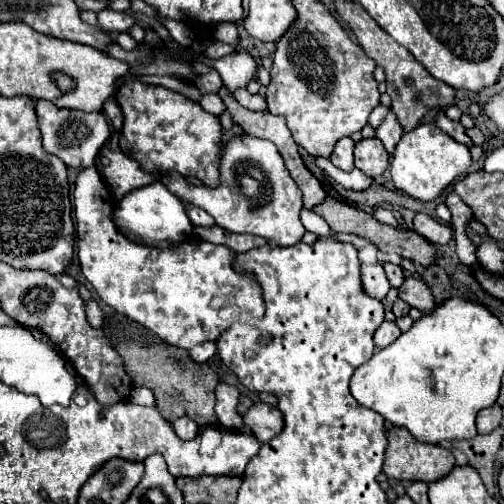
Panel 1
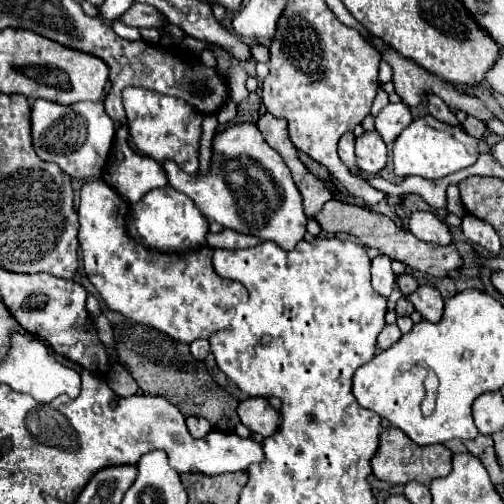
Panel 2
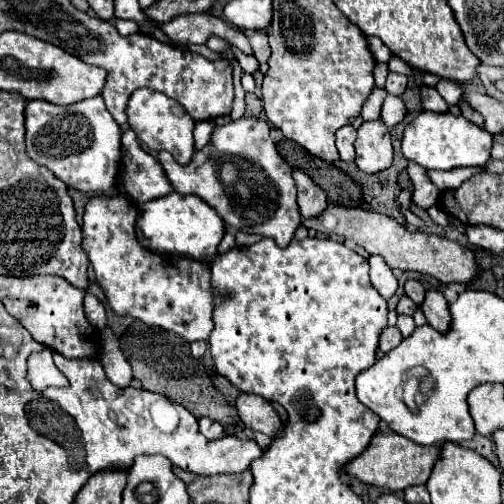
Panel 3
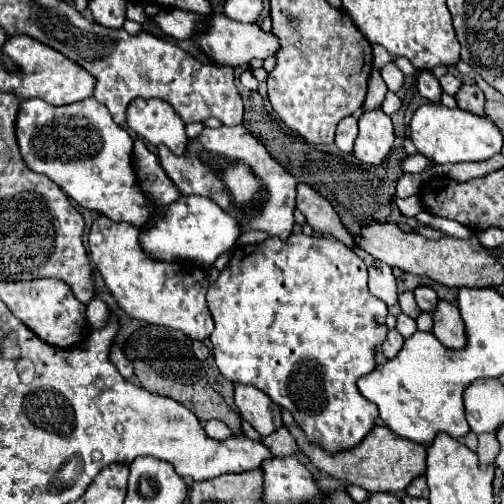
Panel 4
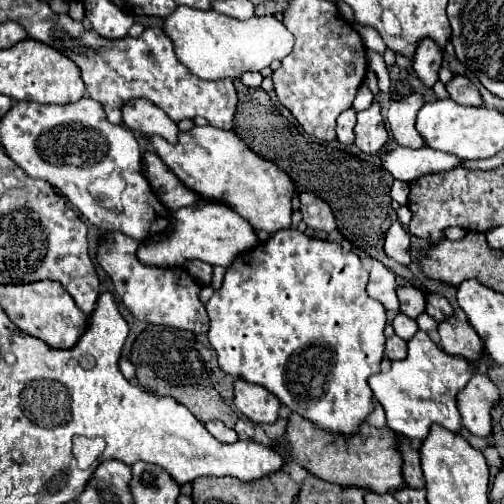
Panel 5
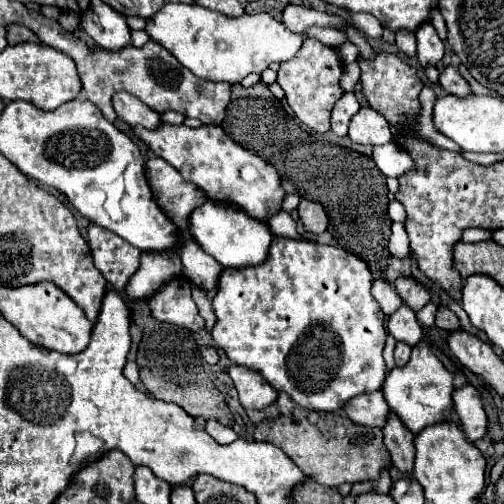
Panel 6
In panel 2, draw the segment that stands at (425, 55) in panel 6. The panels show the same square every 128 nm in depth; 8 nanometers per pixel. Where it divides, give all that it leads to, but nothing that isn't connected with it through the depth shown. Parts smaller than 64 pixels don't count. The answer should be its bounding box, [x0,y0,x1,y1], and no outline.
[428,96,460,126]

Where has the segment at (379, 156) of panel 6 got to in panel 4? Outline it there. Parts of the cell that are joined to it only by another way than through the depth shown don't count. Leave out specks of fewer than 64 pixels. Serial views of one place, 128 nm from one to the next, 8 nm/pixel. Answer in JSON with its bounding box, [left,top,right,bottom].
[402,154,432,174]

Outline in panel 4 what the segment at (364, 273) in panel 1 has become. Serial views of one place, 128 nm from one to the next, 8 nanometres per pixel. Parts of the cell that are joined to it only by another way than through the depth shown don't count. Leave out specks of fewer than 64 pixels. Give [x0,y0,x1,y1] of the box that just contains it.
[356,248,398,306]

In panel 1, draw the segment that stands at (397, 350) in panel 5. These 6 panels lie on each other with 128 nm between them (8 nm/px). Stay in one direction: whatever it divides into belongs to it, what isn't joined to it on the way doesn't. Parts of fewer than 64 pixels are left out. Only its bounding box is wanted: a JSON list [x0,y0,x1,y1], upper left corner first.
[374,320,402,348]

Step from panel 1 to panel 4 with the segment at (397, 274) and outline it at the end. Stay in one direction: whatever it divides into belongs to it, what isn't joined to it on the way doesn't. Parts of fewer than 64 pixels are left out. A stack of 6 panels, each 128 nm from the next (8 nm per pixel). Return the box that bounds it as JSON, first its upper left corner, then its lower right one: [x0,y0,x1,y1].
[414,286,438,312]

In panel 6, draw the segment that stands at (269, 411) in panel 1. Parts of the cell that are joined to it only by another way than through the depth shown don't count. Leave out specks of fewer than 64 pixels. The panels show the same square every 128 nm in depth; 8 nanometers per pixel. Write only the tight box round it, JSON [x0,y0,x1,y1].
[228,366,278,410]

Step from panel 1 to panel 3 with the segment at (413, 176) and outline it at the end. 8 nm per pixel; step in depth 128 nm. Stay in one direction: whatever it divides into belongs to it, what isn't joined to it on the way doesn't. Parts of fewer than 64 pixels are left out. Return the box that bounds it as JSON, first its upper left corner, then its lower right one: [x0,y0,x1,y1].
[402,112,492,170]

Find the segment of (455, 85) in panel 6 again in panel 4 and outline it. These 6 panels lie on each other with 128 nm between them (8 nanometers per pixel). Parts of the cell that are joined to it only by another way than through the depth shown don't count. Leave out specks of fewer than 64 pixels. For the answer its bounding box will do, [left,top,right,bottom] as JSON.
[454,84,484,116]

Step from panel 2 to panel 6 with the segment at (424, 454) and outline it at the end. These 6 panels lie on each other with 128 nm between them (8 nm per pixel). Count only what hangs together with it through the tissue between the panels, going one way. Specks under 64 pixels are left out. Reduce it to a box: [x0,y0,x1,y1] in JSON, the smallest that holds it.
[254,408,392,486]

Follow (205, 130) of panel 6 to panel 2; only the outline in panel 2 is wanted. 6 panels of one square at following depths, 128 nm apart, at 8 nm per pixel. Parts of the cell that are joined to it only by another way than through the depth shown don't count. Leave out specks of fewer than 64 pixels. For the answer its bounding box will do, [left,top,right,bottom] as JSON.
[164,124,306,250]

